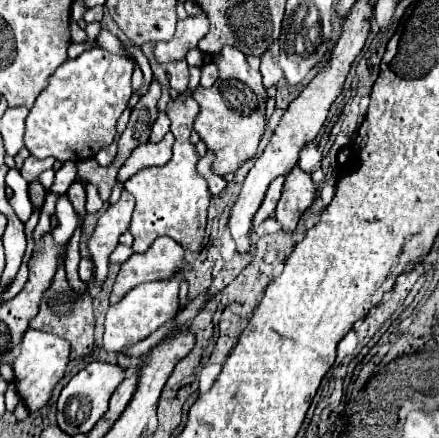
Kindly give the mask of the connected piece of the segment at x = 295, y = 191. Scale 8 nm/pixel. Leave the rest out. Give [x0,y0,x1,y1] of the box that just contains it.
[276,167,316,231]

